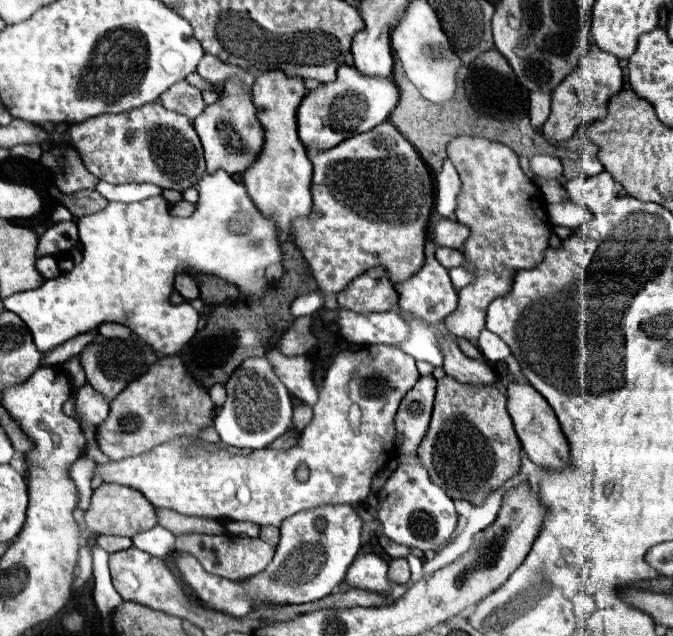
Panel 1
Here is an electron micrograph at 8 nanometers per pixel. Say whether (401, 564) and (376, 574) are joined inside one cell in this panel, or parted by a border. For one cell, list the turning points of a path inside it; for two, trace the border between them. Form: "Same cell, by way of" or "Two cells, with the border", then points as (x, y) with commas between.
Two cells, with the border (388, 561), (388, 580), (391, 581), (391, 583), (397, 585), (398, 588)

